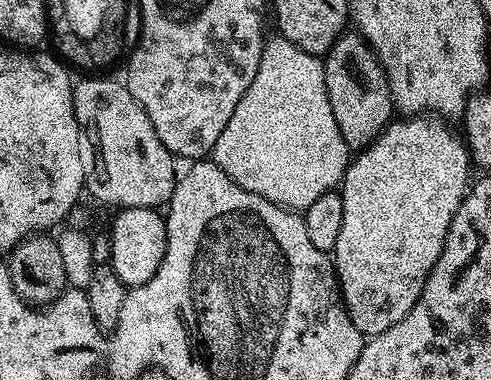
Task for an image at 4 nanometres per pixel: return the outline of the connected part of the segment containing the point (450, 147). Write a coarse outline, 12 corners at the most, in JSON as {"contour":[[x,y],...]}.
{"contour":[[406,115],[351,160],[332,260],[367,338],[420,299],[472,188]]}

